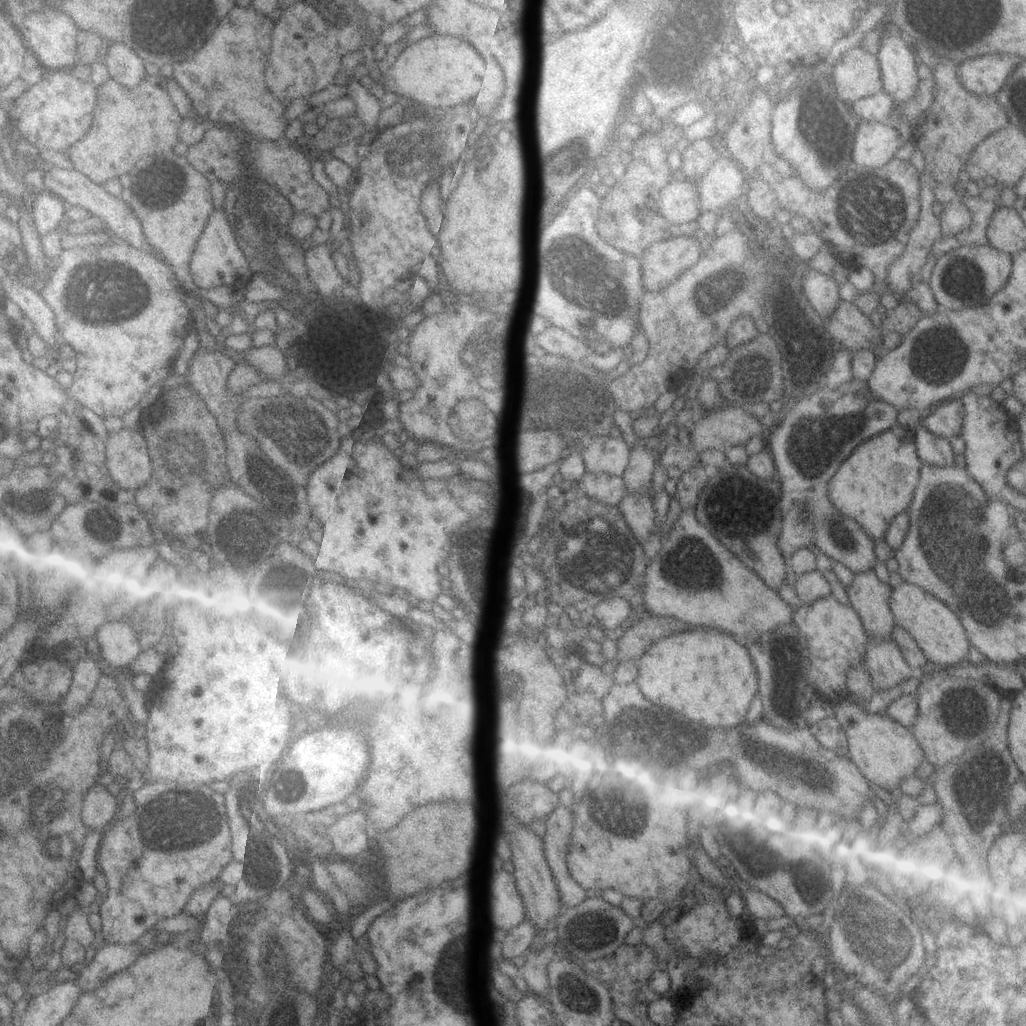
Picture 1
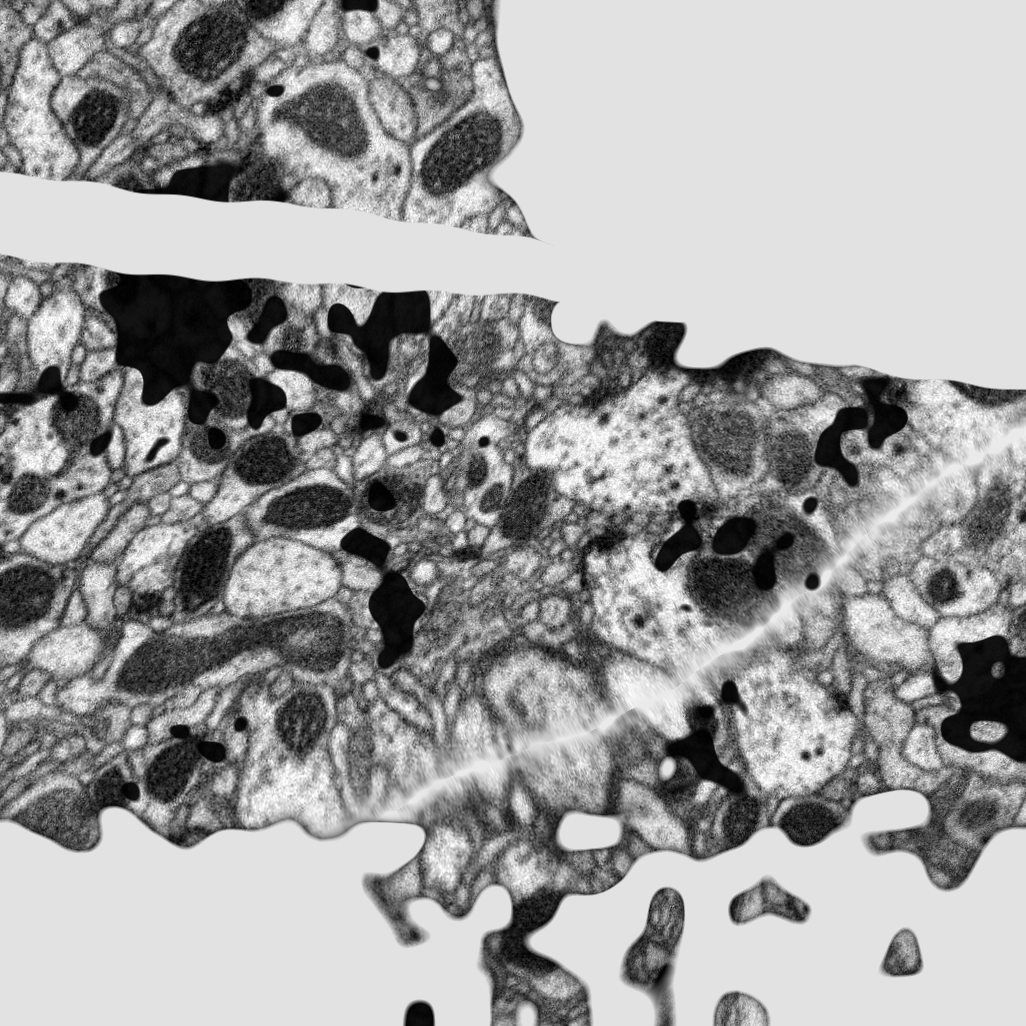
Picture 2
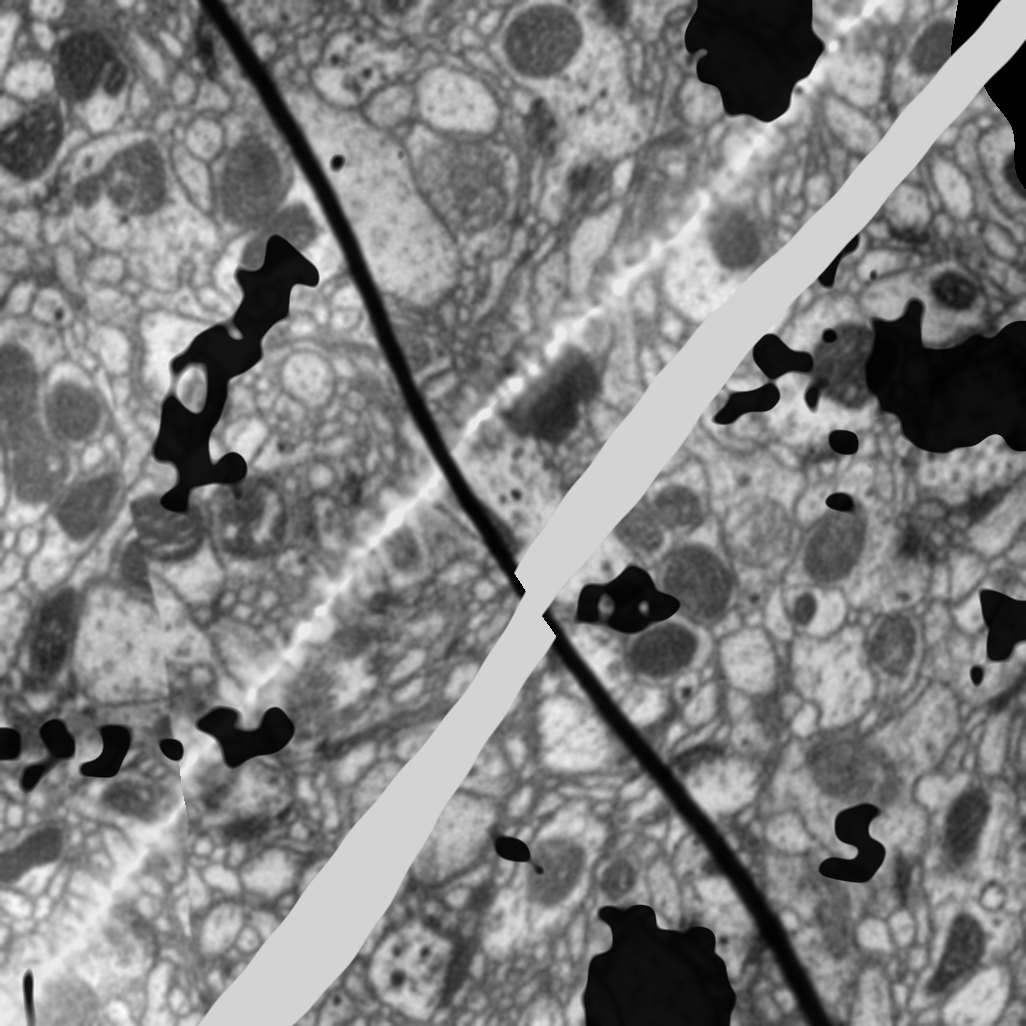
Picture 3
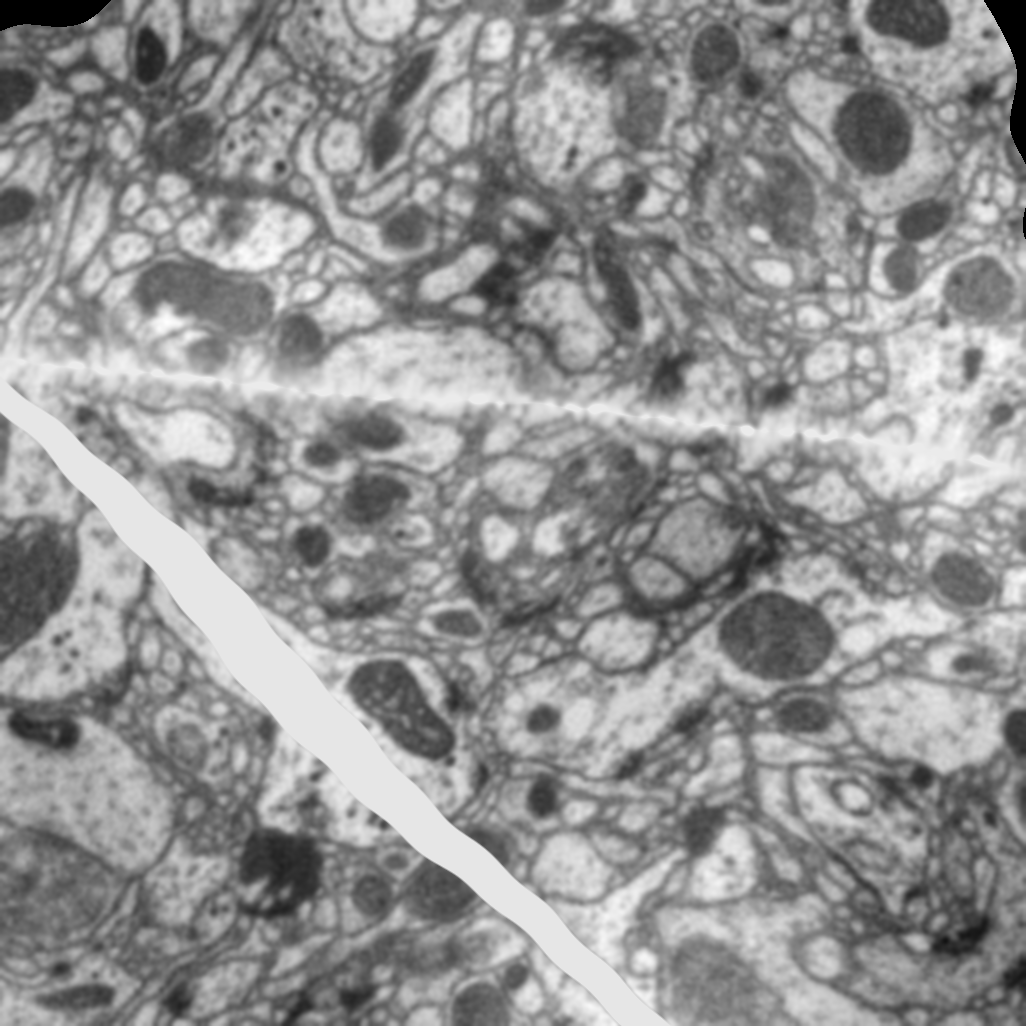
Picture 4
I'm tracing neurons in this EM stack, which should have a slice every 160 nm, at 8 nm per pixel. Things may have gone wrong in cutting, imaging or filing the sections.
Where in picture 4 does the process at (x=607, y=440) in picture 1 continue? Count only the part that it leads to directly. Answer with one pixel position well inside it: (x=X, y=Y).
(x=300, y=493)

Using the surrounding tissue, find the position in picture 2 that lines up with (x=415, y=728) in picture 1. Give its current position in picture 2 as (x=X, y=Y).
(x=575, y=654)

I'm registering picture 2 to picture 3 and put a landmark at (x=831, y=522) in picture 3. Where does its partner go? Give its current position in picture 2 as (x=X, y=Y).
(x=979, y=505)

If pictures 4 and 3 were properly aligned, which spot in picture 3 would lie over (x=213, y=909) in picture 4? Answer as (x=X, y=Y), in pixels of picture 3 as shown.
(x=533, y=328)

